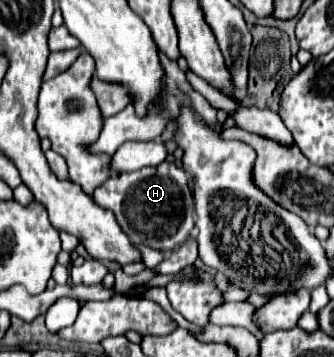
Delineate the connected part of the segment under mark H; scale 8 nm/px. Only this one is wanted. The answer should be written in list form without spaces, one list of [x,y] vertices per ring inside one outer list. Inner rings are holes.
[[[174,163],[142,167],[132,173],[110,177],[94,191],[94,201],[116,215],[118,225],[136,245],[146,245],[162,253],[176,251],[190,239],[194,227],[194,199],[186,173]]]

